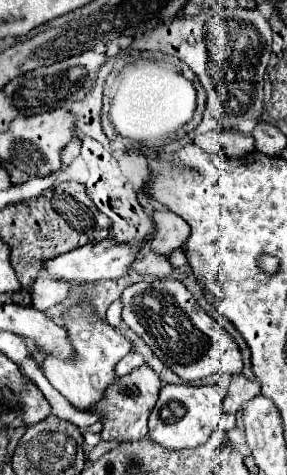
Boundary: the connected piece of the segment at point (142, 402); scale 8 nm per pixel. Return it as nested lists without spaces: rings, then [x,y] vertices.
[[[140,366],[132,370],[130,374],[118,378],[118,382],[110,384],[104,392],[104,398],[98,402],[98,406],[92,406],[88,412],[98,412],[100,420],[104,424],[100,436],[102,440],[118,440],[118,442],[132,442],[140,438],[148,438],[148,416],[158,400],[158,392],[162,388],[162,382],[158,374],[150,366]]]

